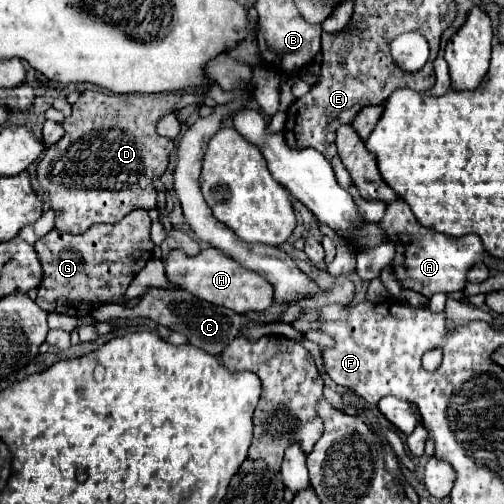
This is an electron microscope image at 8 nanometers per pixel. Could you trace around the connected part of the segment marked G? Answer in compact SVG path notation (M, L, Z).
M133 210L117 224L97 224L77 236L53 228L35 242L35 252L43 266L43 280L35 302L45 312L75 318L89 316L101 304L125 304L127 286L153 256L155 244L149 232L151 218L147 210Z

